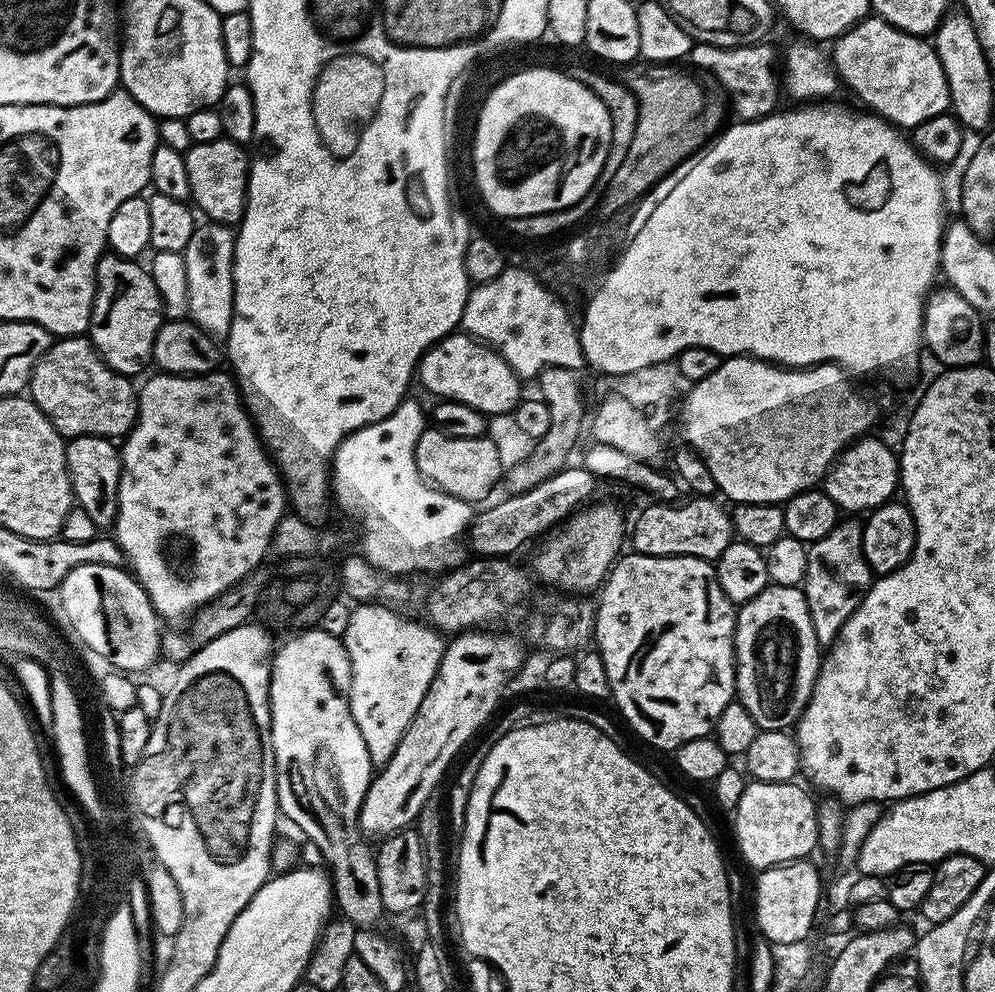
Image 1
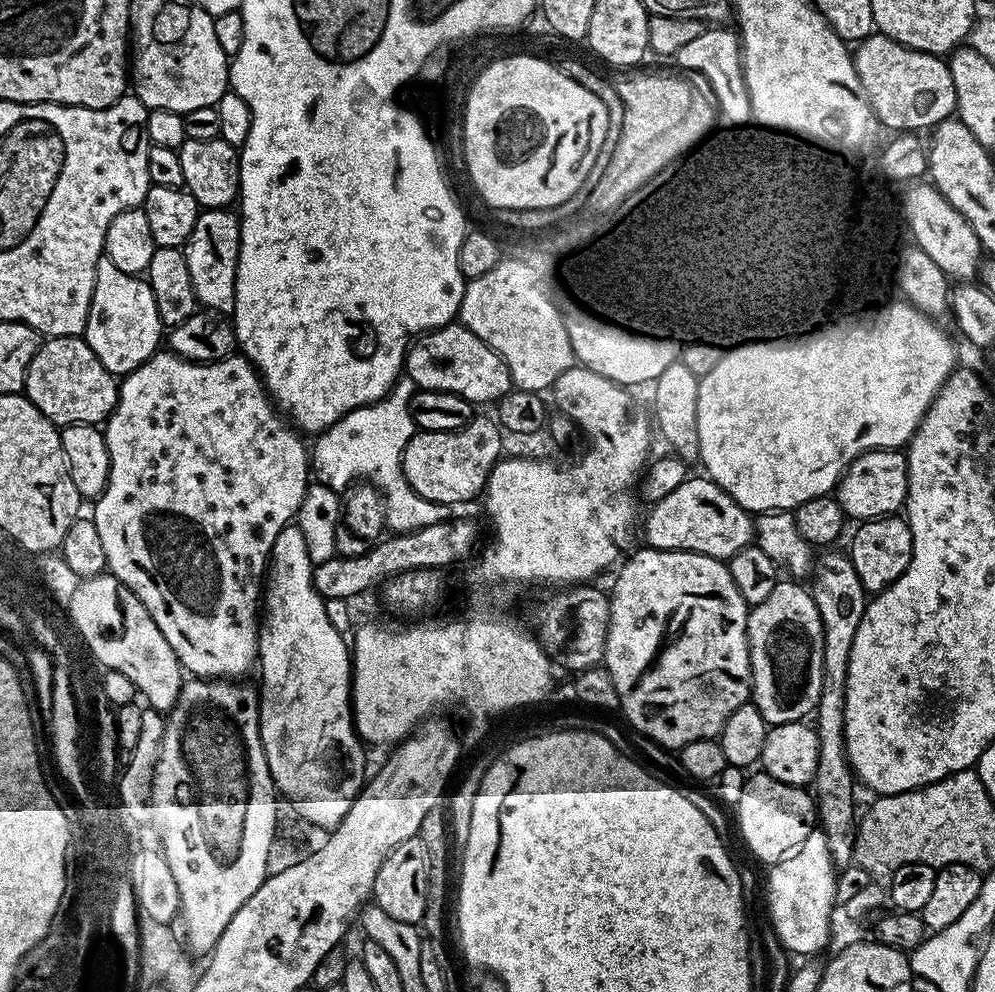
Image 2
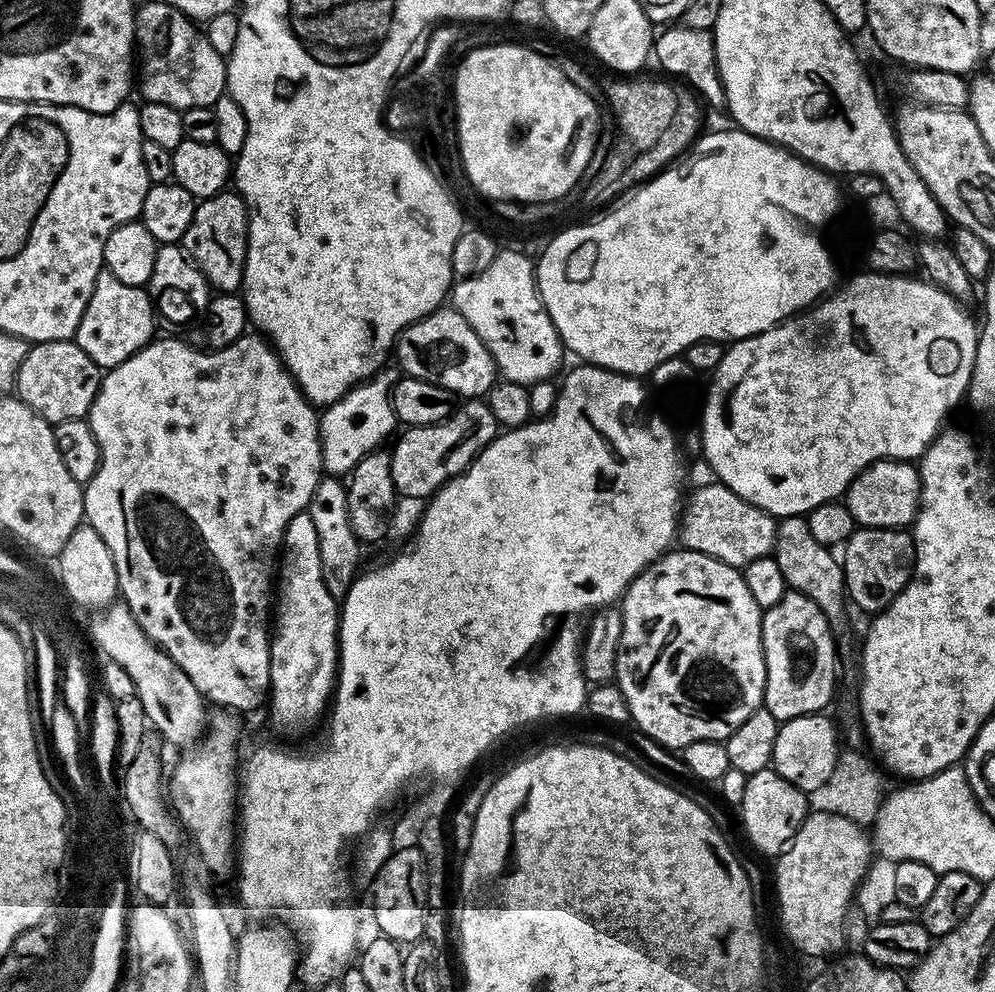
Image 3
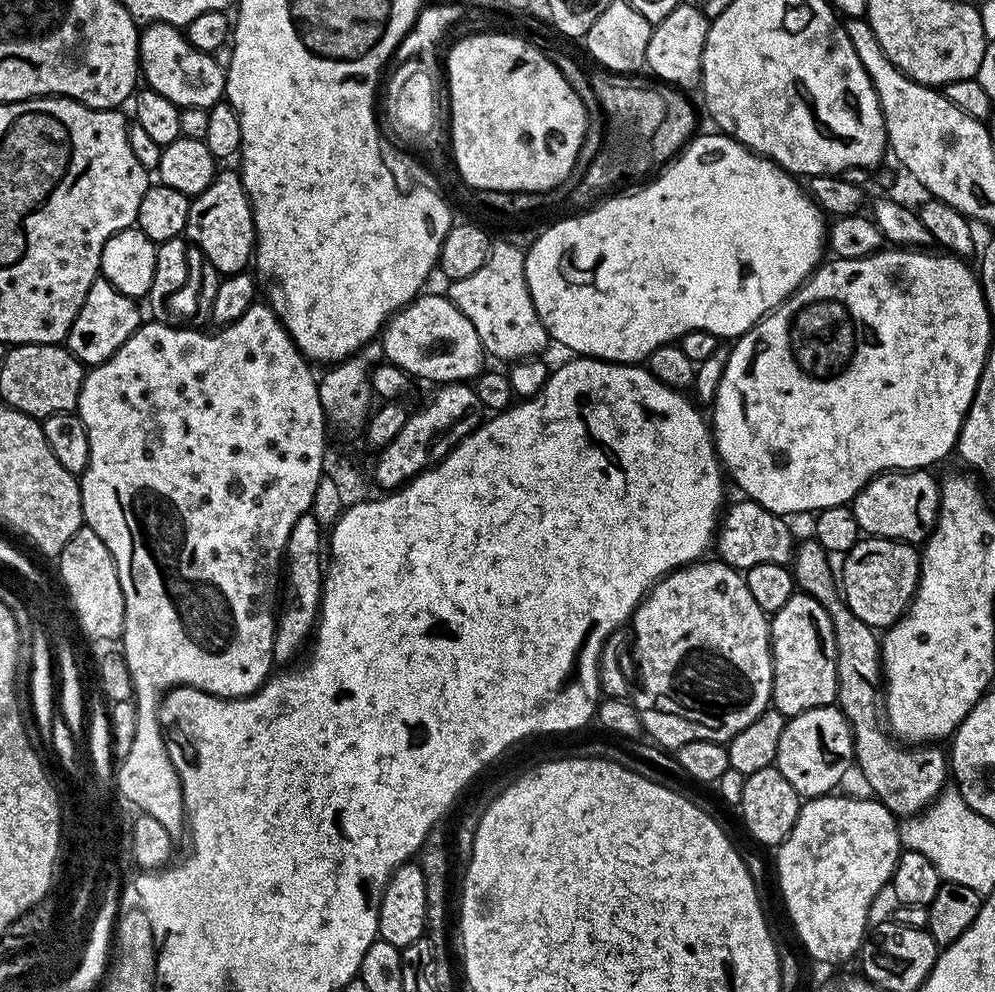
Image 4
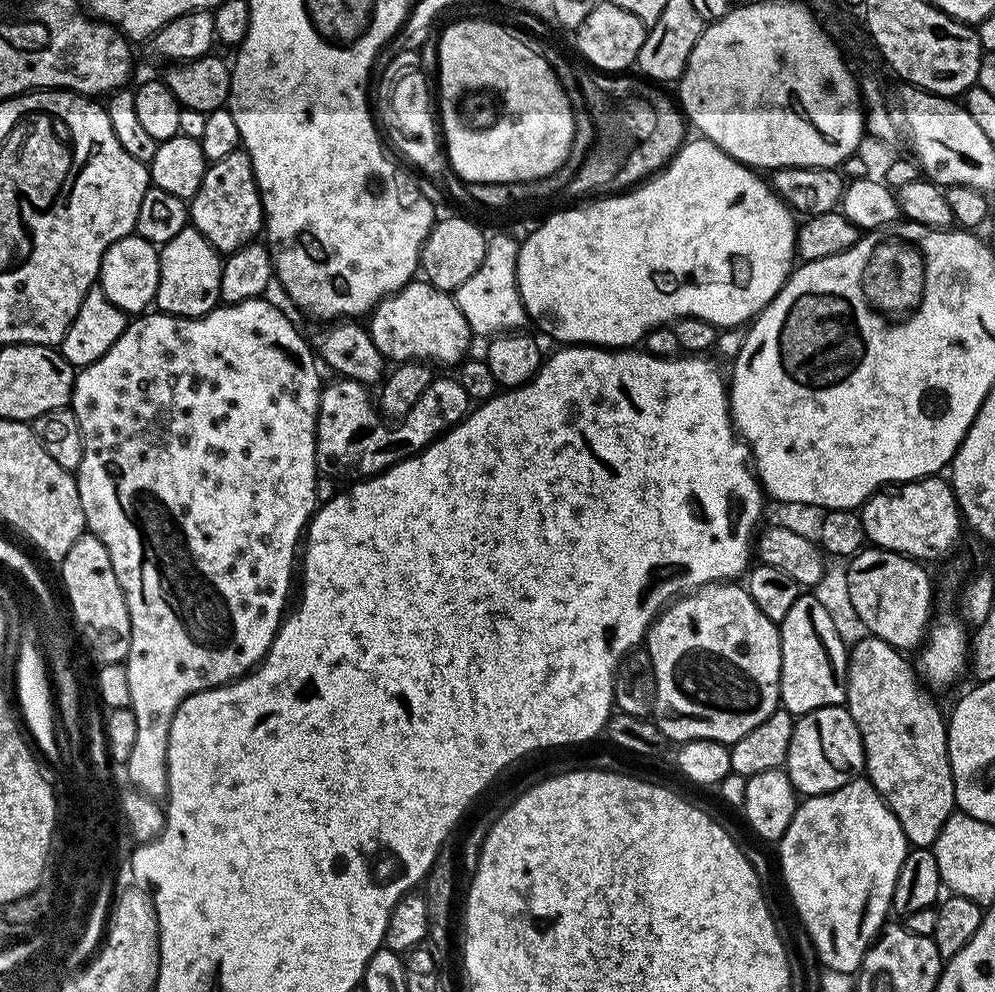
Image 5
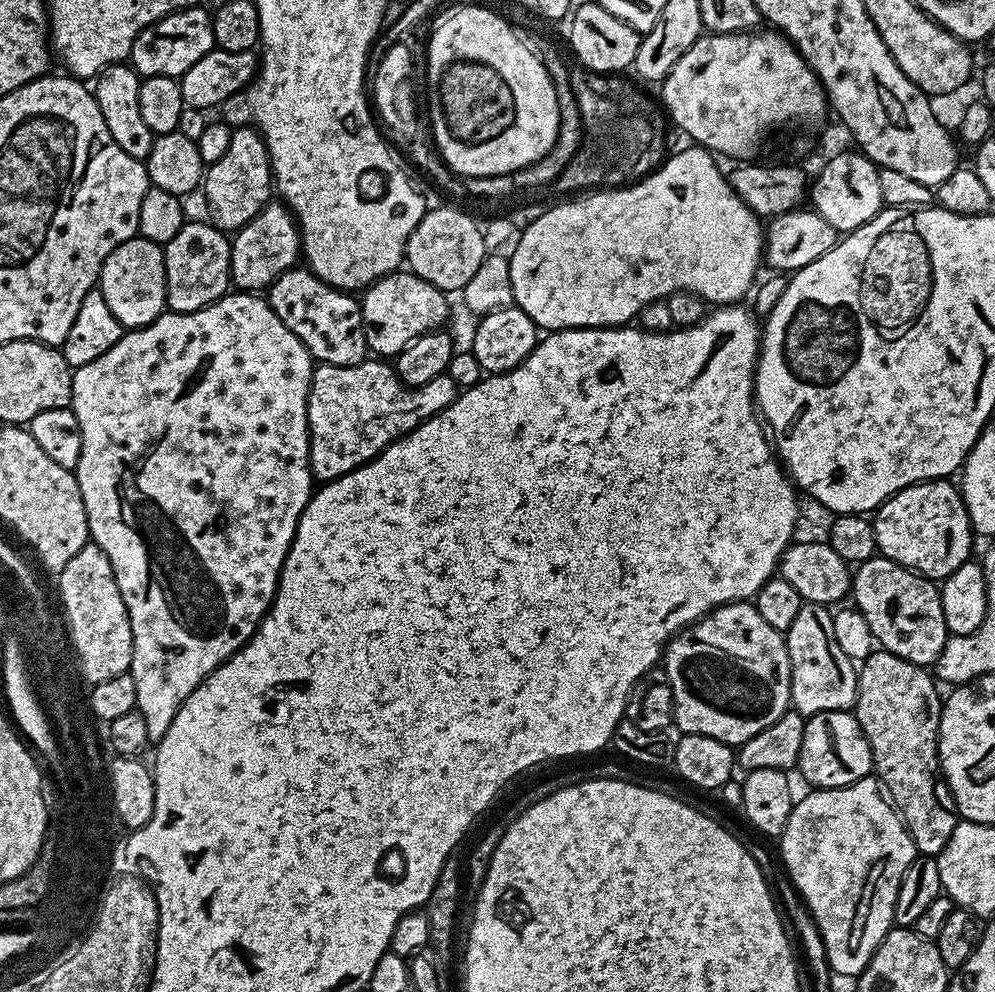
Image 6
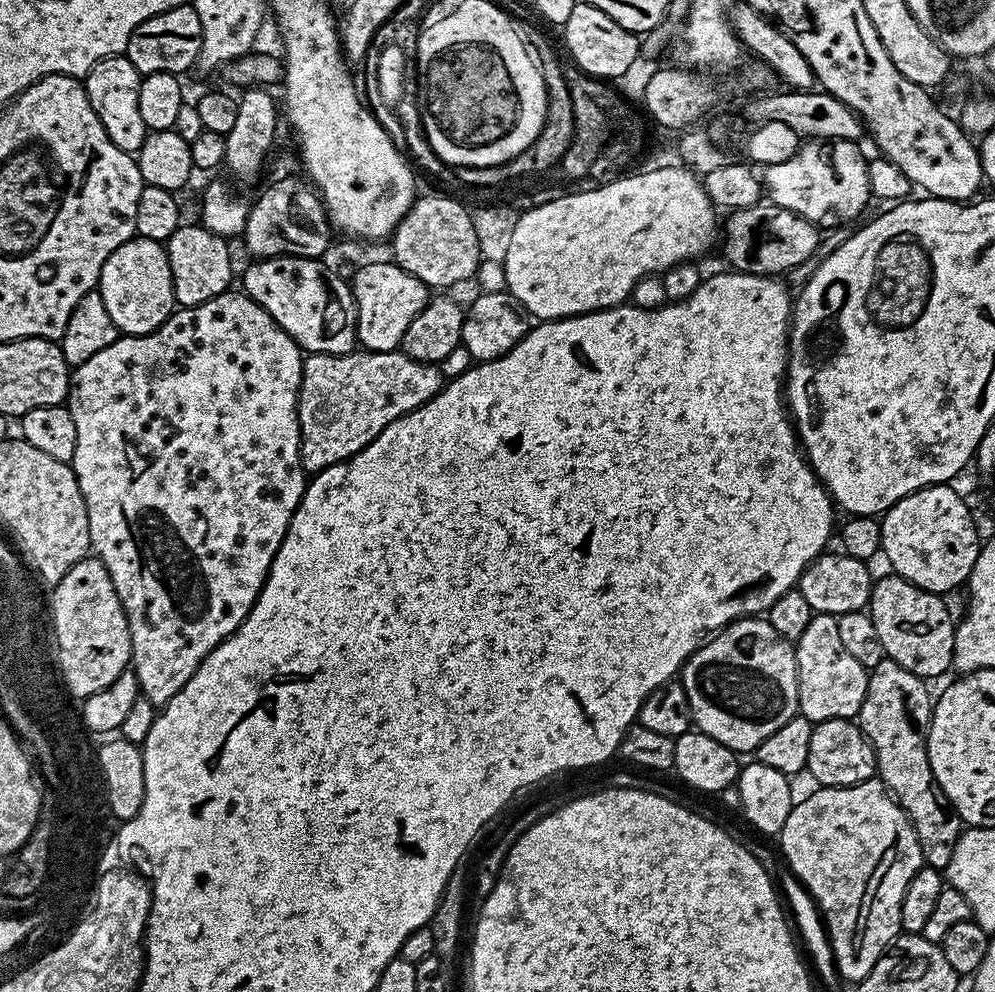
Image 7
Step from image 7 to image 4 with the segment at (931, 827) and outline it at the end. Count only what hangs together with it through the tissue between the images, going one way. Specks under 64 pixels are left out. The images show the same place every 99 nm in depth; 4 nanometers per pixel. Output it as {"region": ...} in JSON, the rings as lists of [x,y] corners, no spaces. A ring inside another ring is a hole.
{"region":[[[808,538],[795,545],[792,553],[790,571],[794,577],[794,584],[799,591],[812,596],[828,610],[828,617],[836,635],[836,704],[842,714],[848,719],[852,731],[852,745],[854,746],[854,764],[861,768],[870,784],[872,796],[892,812],[897,818],[916,816],[924,811],[936,796],[945,788],[950,780],[950,760],[945,749],[940,746],[901,746],[890,735],[885,721],[882,719],[882,665],[880,662],[880,640],[877,629],[862,622],[848,609],[841,593],[838,591],[837,581],[834,579],[834,568],[829,553],[814,538]]]}

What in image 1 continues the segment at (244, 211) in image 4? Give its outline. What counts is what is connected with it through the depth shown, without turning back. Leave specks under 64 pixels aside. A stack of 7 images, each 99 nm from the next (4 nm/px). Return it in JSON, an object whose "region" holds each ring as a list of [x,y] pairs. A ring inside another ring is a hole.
{"region":[[[215,222],[197,223],[194,234],[190,234],[190,242],[184,247],[184,261],[186,262],[186,298],[188,299],[187,319],[195,324],[206,334],[217,340],[223,341],[230,334],[232,317],[236,311],[234,302],[234,278],[232,277],[232,263],[236,253],[236,232],[227,224]]]}

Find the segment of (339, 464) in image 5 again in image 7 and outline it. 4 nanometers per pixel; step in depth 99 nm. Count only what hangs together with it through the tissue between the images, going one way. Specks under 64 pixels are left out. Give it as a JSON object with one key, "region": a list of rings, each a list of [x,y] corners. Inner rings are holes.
{"region":[[[357,350],[347,352],[344,356],[314,352],[304,356],[304,369],[300,383],[300,460],[304,463],[304,471],[315,474],[323,468],[334,466],[343,460],[349,460],[358,454],[390,422],[418,410],[430,398],[434,398],[443,390],[446,377],[440,373],[435,364],[423,364],[410,358],[405,352],[370,352]]]}

